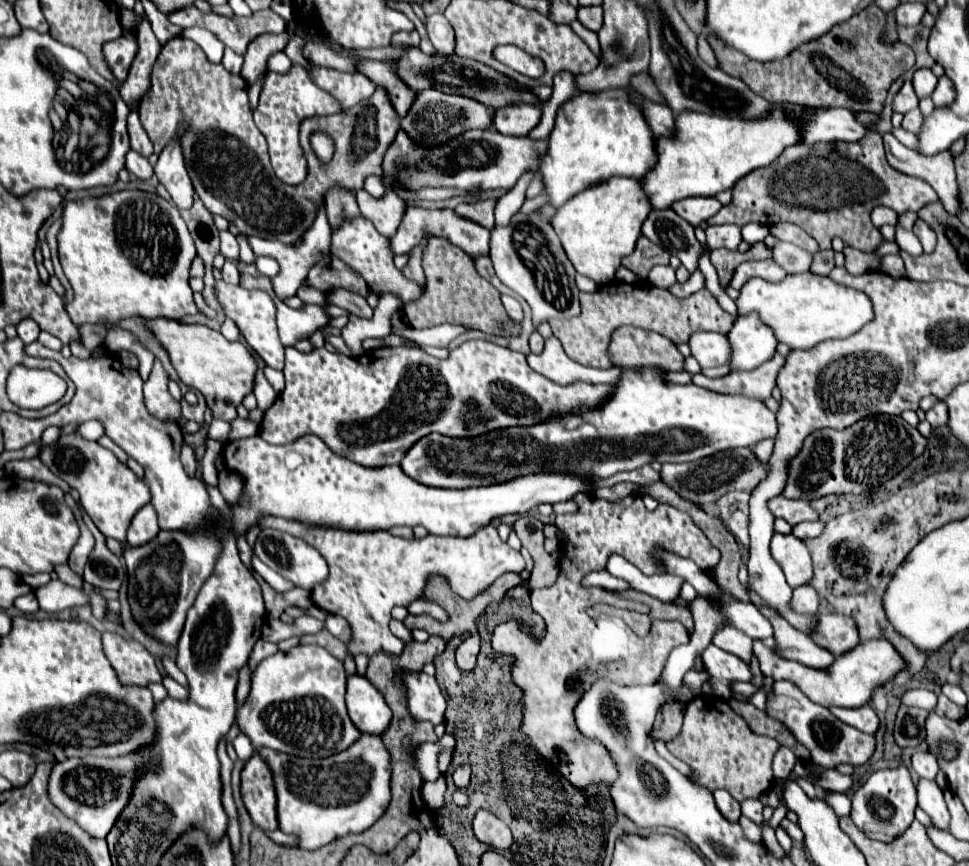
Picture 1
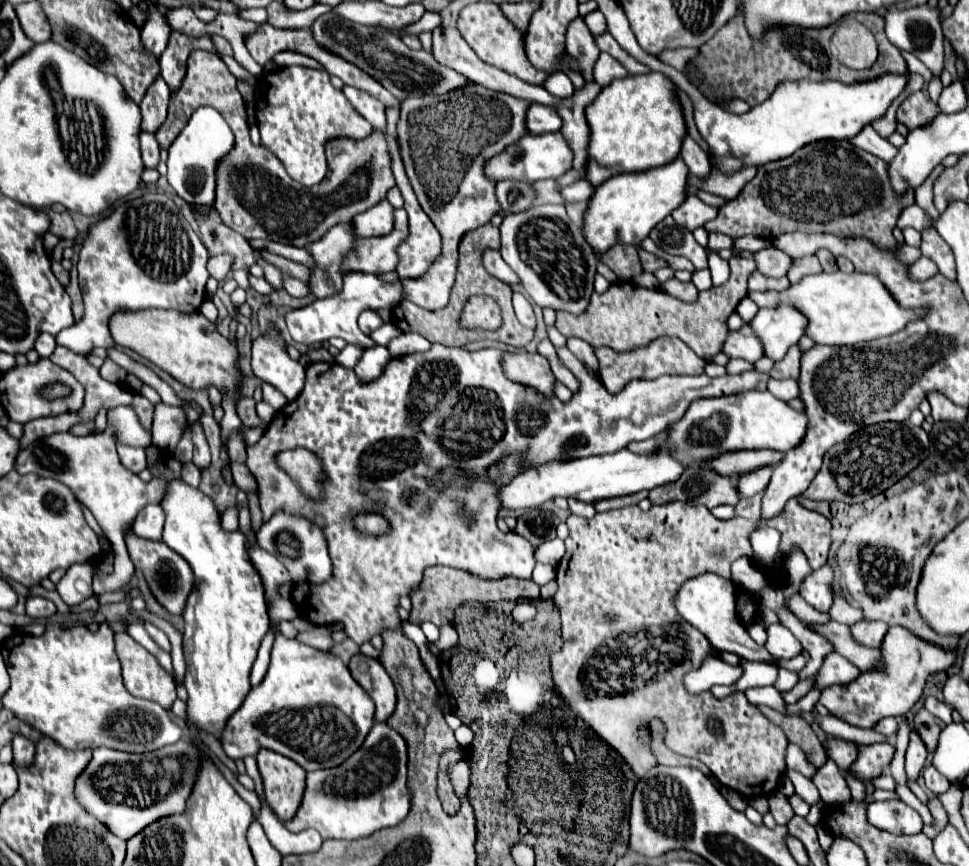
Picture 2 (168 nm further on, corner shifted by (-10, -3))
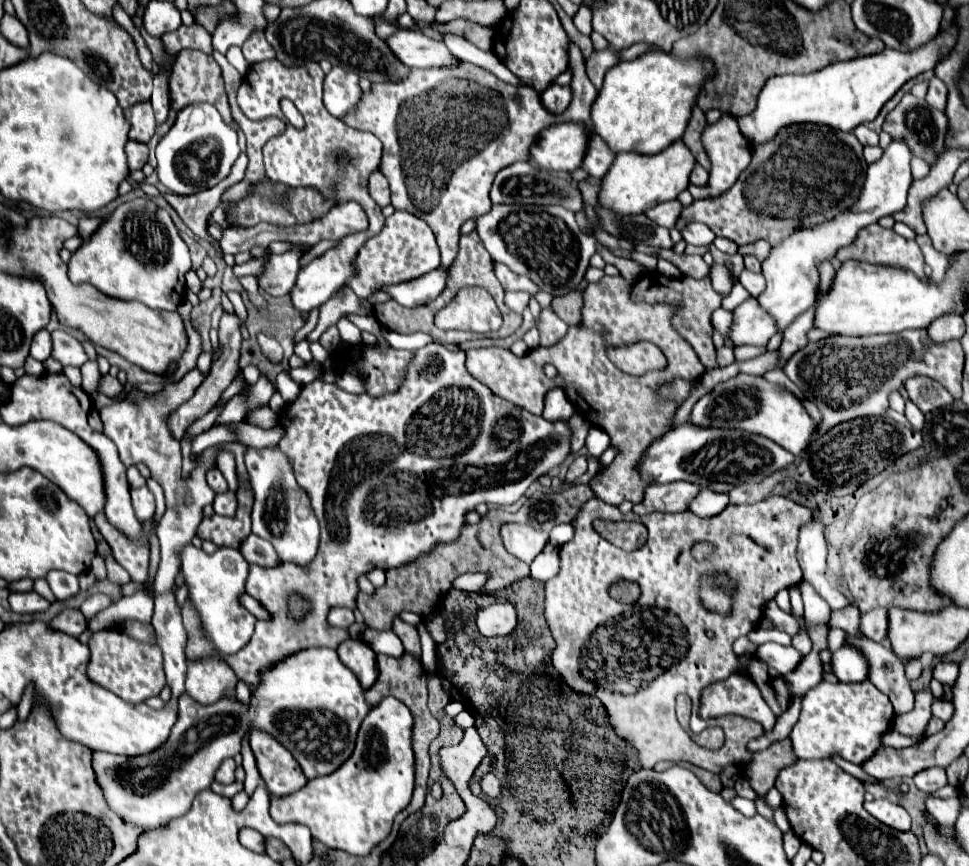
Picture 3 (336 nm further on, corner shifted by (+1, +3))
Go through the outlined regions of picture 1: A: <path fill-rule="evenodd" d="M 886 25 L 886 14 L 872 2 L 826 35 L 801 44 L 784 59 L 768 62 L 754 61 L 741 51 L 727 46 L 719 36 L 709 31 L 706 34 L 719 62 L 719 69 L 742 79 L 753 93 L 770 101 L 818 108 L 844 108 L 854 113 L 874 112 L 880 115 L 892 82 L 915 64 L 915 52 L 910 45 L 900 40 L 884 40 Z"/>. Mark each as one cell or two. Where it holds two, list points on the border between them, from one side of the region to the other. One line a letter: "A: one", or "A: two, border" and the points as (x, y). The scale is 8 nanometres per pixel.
A: one

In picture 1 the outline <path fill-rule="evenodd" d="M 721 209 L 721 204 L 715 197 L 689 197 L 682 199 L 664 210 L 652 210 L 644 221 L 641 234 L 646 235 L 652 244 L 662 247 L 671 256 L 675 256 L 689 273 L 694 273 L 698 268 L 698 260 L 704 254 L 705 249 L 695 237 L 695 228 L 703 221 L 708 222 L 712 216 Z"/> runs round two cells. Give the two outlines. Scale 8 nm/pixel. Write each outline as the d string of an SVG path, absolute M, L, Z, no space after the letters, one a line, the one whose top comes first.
M699 196L677 201L671 208L676 211L677 215L680 215L681 218L696 228L703 221L708 222L708 219L716 215L721 209L721 204L716 196Z
M672 208L652 210L642 225L641 234L679 259L689 273L697 270L698 260L705 252L704 246L695 237L693 225Z

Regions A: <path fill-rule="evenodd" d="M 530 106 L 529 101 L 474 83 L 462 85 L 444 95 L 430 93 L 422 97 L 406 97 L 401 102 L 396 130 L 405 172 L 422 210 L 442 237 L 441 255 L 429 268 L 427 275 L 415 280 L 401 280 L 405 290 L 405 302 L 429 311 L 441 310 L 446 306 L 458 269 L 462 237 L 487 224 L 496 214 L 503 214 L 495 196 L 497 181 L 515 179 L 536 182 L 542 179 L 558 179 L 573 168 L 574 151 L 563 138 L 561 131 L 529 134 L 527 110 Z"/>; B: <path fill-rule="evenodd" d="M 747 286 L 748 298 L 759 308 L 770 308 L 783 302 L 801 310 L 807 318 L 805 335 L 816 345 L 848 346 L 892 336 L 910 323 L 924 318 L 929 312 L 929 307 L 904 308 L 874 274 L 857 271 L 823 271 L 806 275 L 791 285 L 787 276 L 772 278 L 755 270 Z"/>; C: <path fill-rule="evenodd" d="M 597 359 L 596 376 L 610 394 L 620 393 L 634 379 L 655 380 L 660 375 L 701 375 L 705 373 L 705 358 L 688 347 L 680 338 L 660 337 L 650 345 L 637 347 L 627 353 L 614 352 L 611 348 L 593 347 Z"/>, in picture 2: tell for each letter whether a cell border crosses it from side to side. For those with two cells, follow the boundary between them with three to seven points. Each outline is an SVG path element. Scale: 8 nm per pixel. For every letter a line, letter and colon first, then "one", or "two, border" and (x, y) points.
A: two, border (528, 133), (495, 154), (486, 163), (485, 173), (496, 181)
B: two, border (791, 285), (781, 291), (749, 291)
C: one

